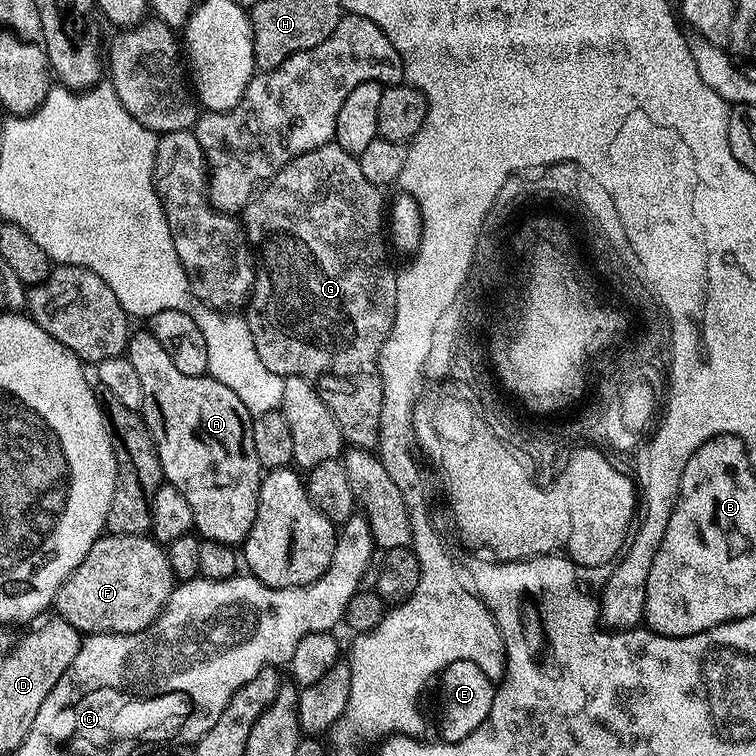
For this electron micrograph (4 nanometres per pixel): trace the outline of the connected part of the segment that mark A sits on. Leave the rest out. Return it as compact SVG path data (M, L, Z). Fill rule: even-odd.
M133 331L128 338L126 355L134 370L138 370L138 379L142 382L142 415L156 444L164 480L182 490L182 498L186 498L190 514L194 514L195 531L206 540L243 545L250 526L254 526L262 479L258 454L254 454L252 412L242 406L238 394L234 394L230 386L222 386L222 382L213 376L182 374L150 331Z

